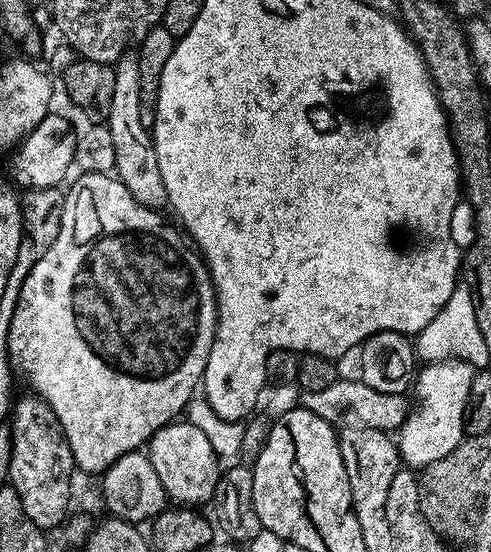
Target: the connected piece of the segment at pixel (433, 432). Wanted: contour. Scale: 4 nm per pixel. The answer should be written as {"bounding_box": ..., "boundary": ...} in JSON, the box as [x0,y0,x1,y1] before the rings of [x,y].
{"bounding_box":[397,359,474,469],"boundary":[[[460,359],[430,362],[420,368],[413,385],[419,401],[397,433],[400,458],[406,466],[422,469],[437,459],[443,459],[459,446],[465,436],[466,411],[474,374],[474,366]]]}

